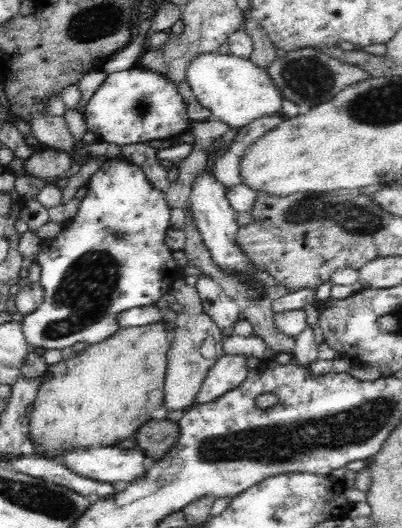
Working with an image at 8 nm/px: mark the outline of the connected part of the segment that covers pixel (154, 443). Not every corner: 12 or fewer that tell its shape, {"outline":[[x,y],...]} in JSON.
{"outline":[[151,419],[135,433],[149,462],[166,455],[179,422]]}

